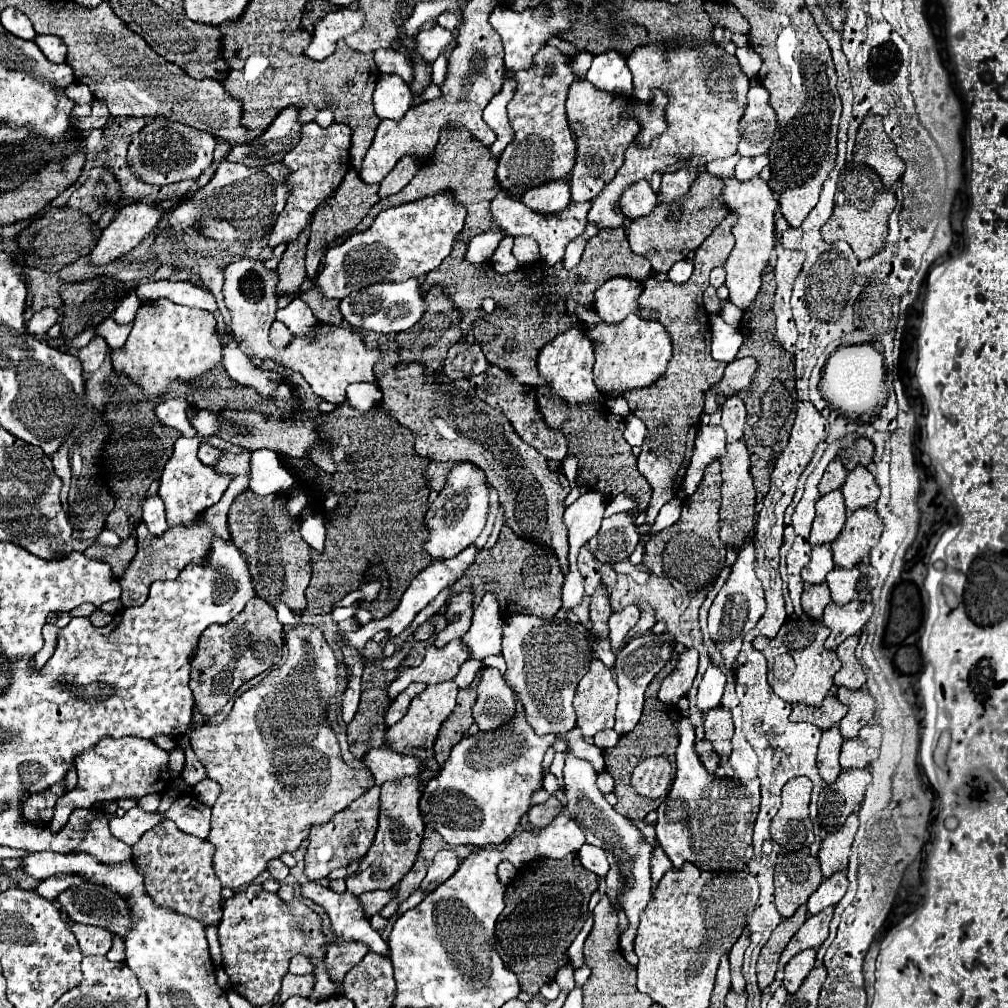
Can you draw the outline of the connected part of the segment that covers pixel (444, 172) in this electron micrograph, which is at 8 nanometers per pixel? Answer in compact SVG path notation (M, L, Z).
M460 127L460 129L444 129L440 133L440 141L432 153L434 157L430 157L422 167L420 171L414 175L414 179L402 189L398 191L396 195L390 195L386 199L380 199L372 209L370 213L362 219L362 223L354 229L354 231L366 231L370 229L372 221L376 219L378 213L382 213L384 209L390 209L390 207L398 207L402 203L410 203L410 201L416 201L426 196L432 196L432 193L438 193L438 191L454 191L456 193L456 201L462 203L466 209L468 209L468 217L466 217L466 225L464 225L464 231L462 231L462 239L472 239L484 231L498 231L500 227L494 223L492 215L490 215L490 201L498 195L498 193L506 193L498 179L496 179L496 167L498 167L498 159L490 155L490 147L482 145L480 141L476 141L468 129Z

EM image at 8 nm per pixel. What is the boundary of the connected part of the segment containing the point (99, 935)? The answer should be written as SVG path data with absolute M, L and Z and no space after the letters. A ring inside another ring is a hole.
M62 913L62 919L70 925L70 929L76 935L84 955L106 955L110 951L112 939L114 939L112 931L98 929L98 927L88 927L88 925L72 925L66 917L66 913Z

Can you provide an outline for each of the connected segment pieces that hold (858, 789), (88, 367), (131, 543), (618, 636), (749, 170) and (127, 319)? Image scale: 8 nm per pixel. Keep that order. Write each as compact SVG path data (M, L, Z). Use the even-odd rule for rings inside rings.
M868 767L848 769L842 771L834 783L822 789L818 799L818 821L824 833L840 829L846 817L860 807L870 781L872 775Z
M94 337L86 347L82 347L80 351L78 351L78 357L80 357L80 361L82 361L82 369L84 369L84 373L94 373L102 363L104 363L104 357L106 357L106 353L108 353L110 349L108 349L108 345L106 345L106 341L102 339L102 337Z
M130 535L118 547L108 547L108 545L102 545L102 543L92 543L84 553L90 559L100 559L100 561L110 563L114 575L116 577L122 577L126 565L132 561L132 557L136 553L136 537Z
M628 605L620 611L614 611L610 615L610 643L612 643L612 651L618 651L624 647L626 641L626 633L634 627L634 623L638 623L638 607L636 605Z
M768 155L740 157L740 161L736 163L736 177L738 181L748 181L750 177L758 175L766 165L768 165Z
M128 293L128 295L118 303L118 309L112 313L112 319L114 319L118 325L132 323L134 317L136 317L138 305L142 305L142 301L136 297L136 293Z

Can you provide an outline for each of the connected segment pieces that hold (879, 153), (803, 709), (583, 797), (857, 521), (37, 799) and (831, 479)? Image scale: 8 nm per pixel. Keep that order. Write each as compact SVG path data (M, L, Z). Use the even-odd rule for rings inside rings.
M866 115L860 123L856 133L854 159L876 169L888 189L904 173L904 161L898 157L892 139L886 135L880 115Z
M826 697L820 707L810 707L810 705L794 705L790 721L806 721L818 725L822 731L830 729L832 725L840 723L842 717L848 713L848 707L842 705L836 697Z
M567 748L563 777L568 815L582 827L586 843L602 847L604 851L610 851L620 863L620 893L616 895L612 907L622 909L628 917L629 927L621 935L620 948L628 963L637 966L638 957L634 951L634 939L639 925L640 913L644 911L646 903L650 901L650 889L652 889L650 857L652 857L654 847L652 847L652 843L646 841L646 837L642 835L642 831L636 827L634 821L617 813L614 807L606 802L604 795L597 788L597 776L598 773L591 764L573 756ZM630 875L634 881L632 885L628 883Z
M874 507L856 509L842 527L840 535L832 541L834 563L844 569L852 569L868 557L870 549L880 541L882 535L882 521Z
M66 777L52 787L40 791L40 793L24 793L22 795L22 817L26 821L34 821L36 825L50 823L54 817L54 805L56 801L66 793Z
M834 459L834 461L828 465L828 469L826 469L826 473L824 473L822 481L820 481L820 487L818 487L820 493L824 495L824 493L830 493L830 491L834 491L834 489L840 489L840 487L844 485L846 475L848 475L848 471L844 469L842 461L840 461L840 459Z

